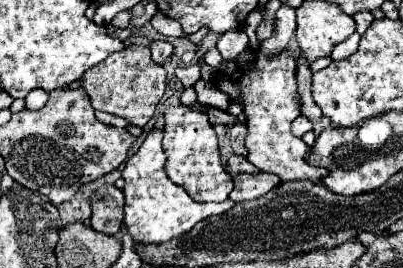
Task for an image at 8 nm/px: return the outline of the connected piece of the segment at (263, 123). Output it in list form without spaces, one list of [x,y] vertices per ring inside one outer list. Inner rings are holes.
[[[263,19],[257,27],[259,47],[253,53],[253,61],[239,65],[233,73],[217,71],[213,85],[223,91],[231,103],[239,103],[247,117],[247,137],[245,147],[249,151],[247,159],[257,163],[261,171],[275,173],[281,181],[301,181],[309,179],[313,183],[321,183],[325,169],[313,167],[305,161],[309,147],[291,133],[291,123],[301,115],[301,99],[297,93],[297,77],[295,77],[295,57],[289,49],[283,49],[277,55],[265,55],[261,43],[275,33],[275,19]]]

